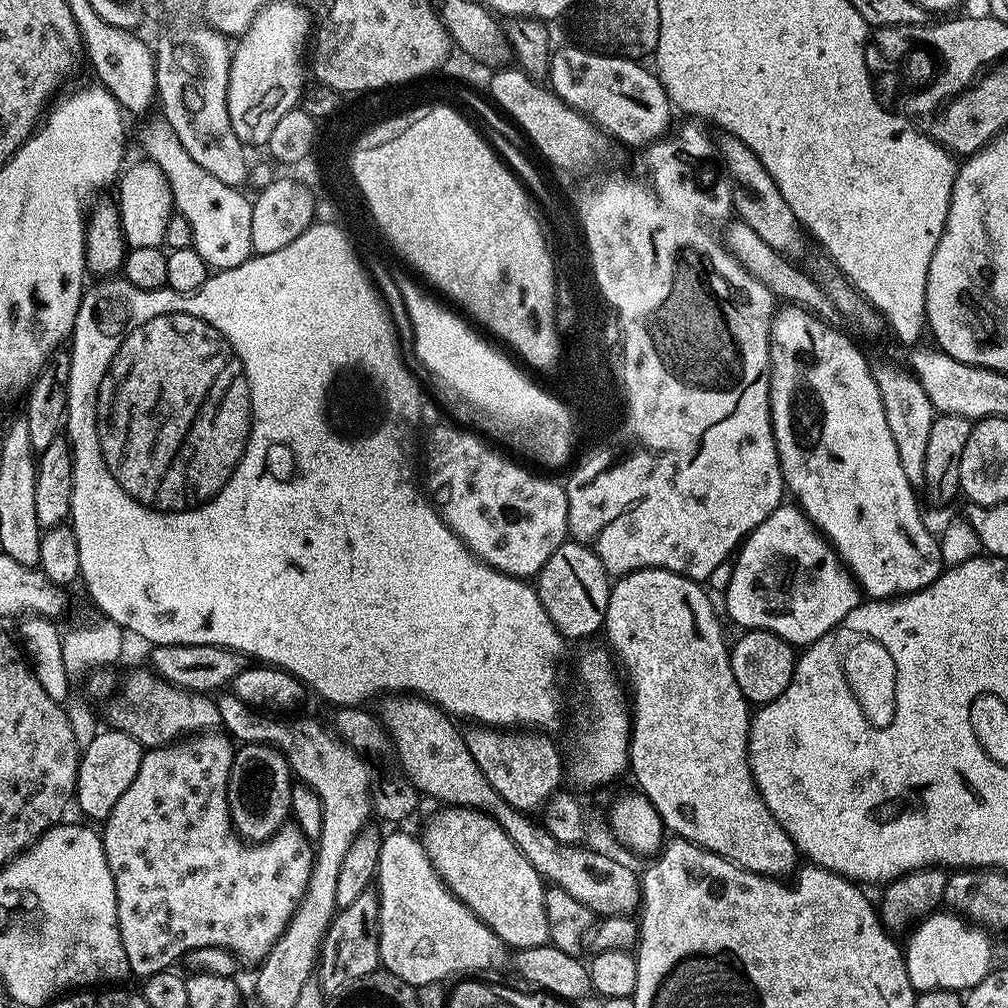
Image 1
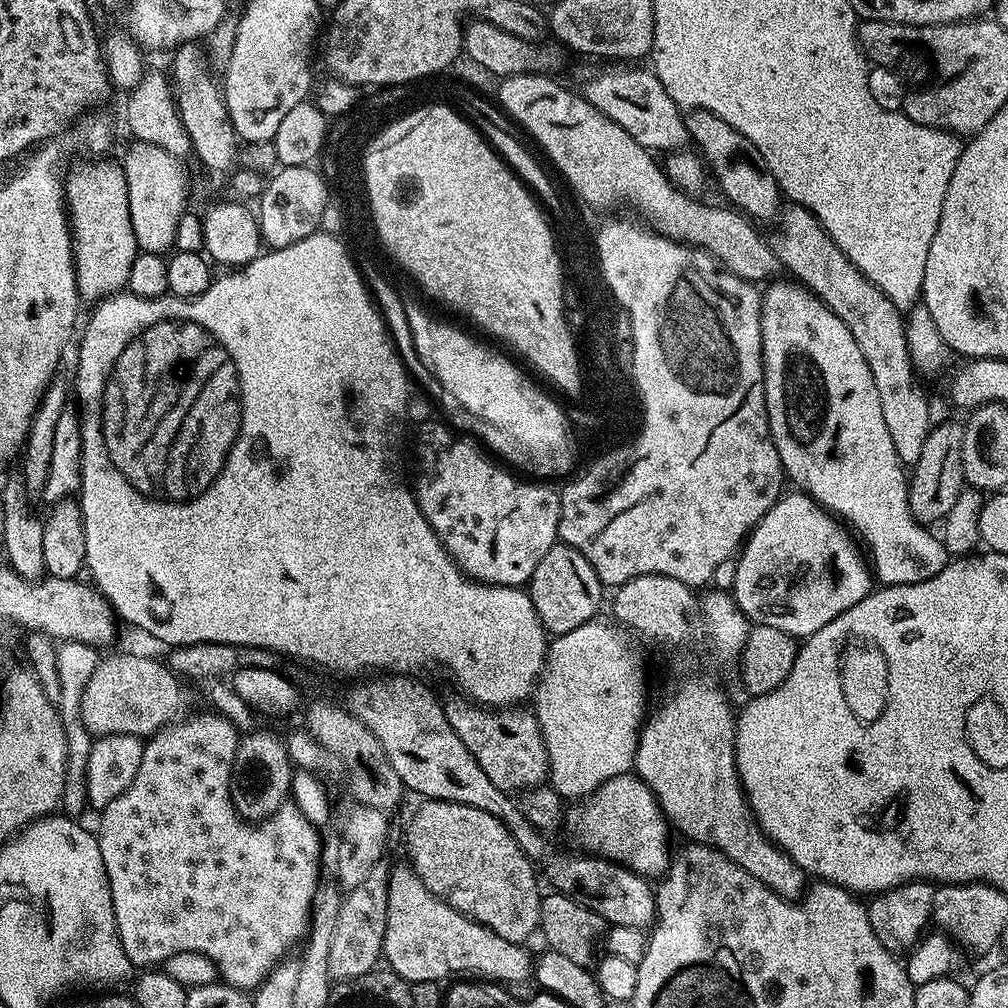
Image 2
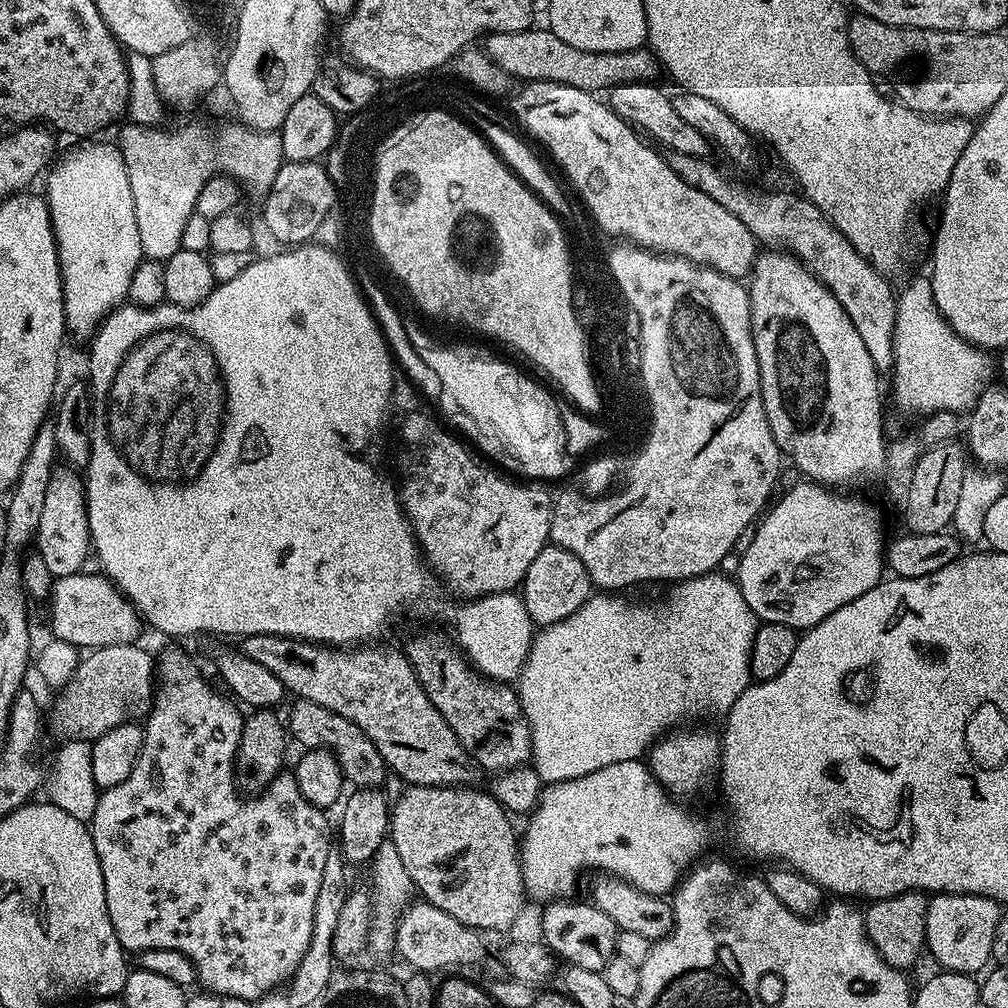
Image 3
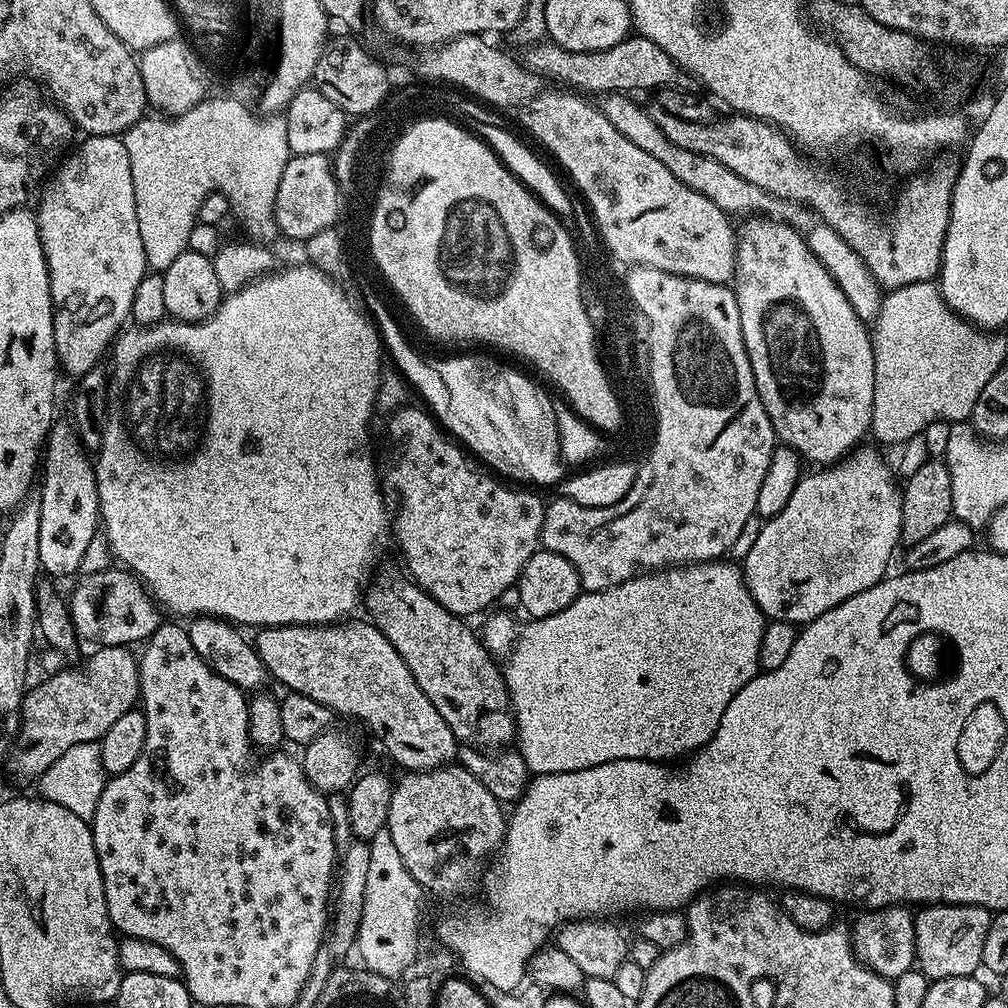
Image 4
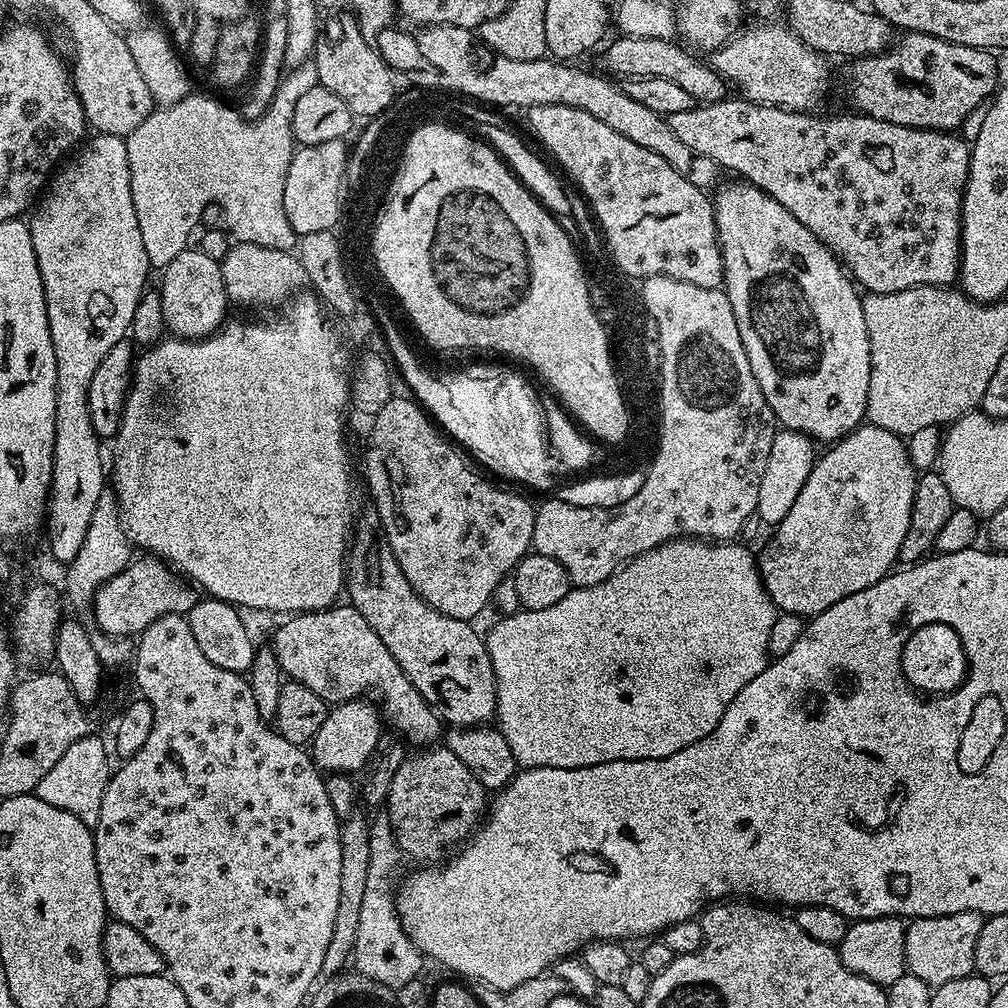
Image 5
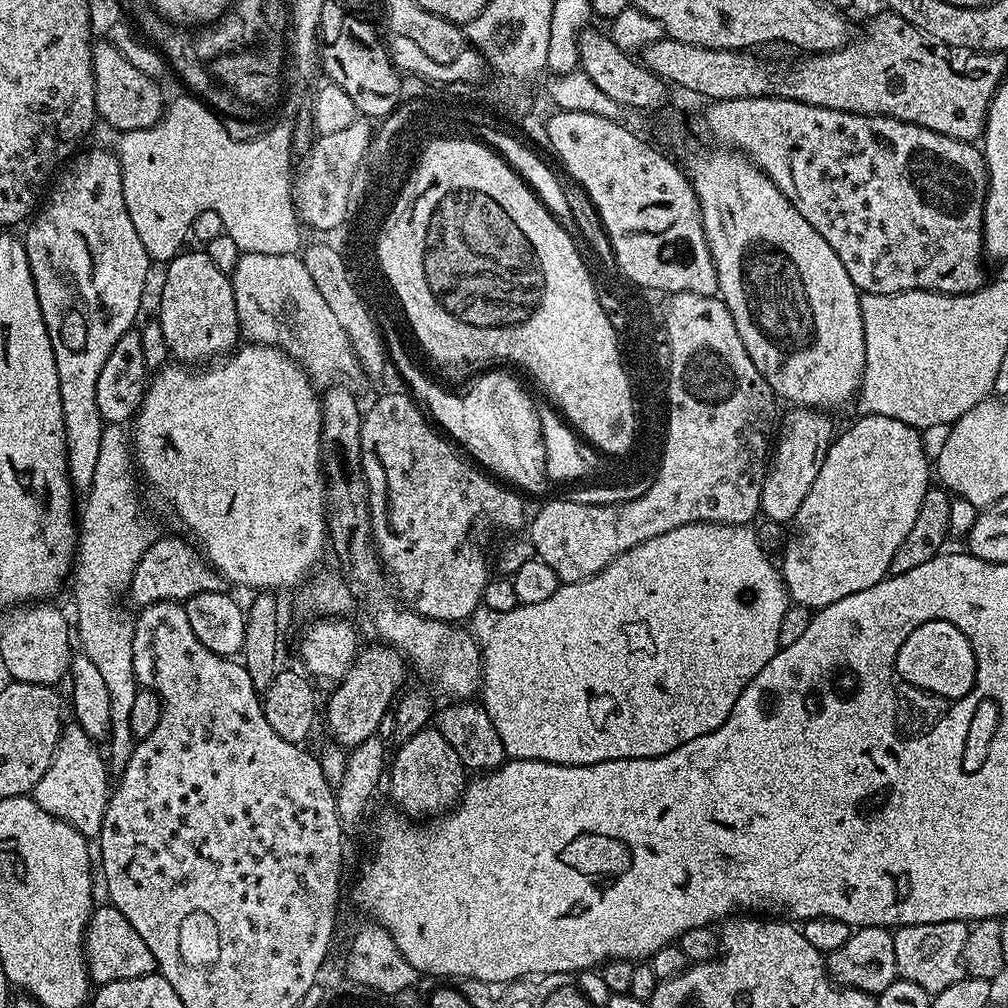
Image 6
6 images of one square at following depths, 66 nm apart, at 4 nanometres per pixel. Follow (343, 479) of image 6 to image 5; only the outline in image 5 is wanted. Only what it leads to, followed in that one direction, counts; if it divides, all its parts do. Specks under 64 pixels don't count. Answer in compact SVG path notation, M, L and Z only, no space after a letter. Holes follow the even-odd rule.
M372 506L364 516L357 515L352 526L346 557L346 596L445 725L475 728L495 717L496 675L485 637L479 636L469 621L442 614L416 593L389 550L380 513Z

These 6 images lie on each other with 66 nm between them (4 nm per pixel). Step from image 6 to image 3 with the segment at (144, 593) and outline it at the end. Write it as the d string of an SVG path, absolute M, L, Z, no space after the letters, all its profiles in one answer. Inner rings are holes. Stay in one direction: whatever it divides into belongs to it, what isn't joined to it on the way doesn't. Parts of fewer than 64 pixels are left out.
M81 570L72 576L59 577L53 583L52 632L57 641L68 641L79 650L105 648L115 644L139 641L142 621L132 601L121 594L119 588L103 574Z

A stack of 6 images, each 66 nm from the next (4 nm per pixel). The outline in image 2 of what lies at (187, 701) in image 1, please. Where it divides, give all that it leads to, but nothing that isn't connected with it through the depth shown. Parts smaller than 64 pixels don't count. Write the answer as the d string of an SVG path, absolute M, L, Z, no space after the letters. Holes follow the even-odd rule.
M124 652L121 656L104 656L92 672L81 695L81 718L93 737L130 734L147 738L169 727L181 715L184 696L180 693L181 681L169 670L165 663L151 660L148 656L135 656Z

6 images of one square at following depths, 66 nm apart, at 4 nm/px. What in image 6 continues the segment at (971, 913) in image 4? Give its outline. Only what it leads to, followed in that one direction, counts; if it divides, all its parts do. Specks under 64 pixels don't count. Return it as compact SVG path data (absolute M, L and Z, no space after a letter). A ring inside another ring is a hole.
M962 920L930 922L929 924L905 924L892 932L896 971L899 979L916 982L929 994L946 990L954 982L964 979L964 947L969 925Z

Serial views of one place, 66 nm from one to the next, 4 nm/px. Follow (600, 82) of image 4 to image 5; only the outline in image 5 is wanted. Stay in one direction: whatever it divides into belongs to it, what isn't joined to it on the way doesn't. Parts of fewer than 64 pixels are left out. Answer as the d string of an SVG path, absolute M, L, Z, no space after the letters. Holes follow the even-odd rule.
M617 35L616 41L600 56L600 64L605 73L612 78L667 78L682 86L686 94L690 94L693 101L701 105L714 104L725 99L726 81L723 76L716 73L711 63L695 60L683 43L676 44L675 39L663 40L662 38L642 38L641 36Z

